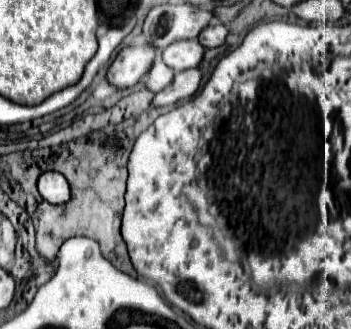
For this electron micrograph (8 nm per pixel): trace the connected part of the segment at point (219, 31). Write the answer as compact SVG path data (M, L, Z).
M210 24L210 26L206 26L206 30L202 30L202 34L198 36L198 42L204 48L216 48L216 46L224 44L226 34L228 34L226 26L222 26L222 24Z

